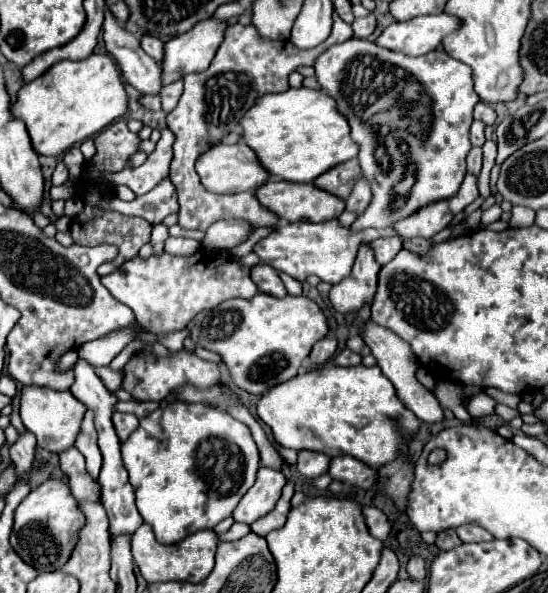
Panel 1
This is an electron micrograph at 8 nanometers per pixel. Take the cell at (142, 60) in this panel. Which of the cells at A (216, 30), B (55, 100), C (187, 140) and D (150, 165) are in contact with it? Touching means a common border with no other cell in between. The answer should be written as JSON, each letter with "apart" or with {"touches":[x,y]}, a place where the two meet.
{"A":{"touches":[161,74]},"B":{"touches":[115,64]},"C":"apart","D":"apart"}

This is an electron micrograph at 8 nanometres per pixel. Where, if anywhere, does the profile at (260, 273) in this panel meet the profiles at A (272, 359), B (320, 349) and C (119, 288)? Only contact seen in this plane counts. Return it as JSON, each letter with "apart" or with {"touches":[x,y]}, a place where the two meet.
{"A":{"touches":[272,294]},"B":"apart","C":{"touches":[252,280]}}

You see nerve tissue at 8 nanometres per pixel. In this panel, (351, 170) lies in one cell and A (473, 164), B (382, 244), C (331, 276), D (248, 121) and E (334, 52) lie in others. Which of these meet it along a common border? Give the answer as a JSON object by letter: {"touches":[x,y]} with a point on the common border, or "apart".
{"A":"apart","B":"apart","C":"apart","D":{"touches":[332,168]},"E":{"touches":[359,165]}}

